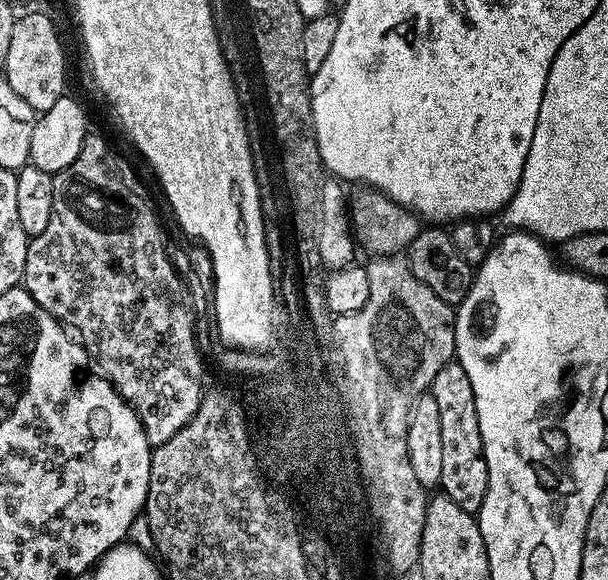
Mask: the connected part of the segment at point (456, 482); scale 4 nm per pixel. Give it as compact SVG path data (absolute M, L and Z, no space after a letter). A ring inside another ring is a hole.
M458 361L446 363L430 385L429 394L437 401L441 417L441 477L438 486L461 509L478 513L487 492L487 466L477 425L473 385Z

